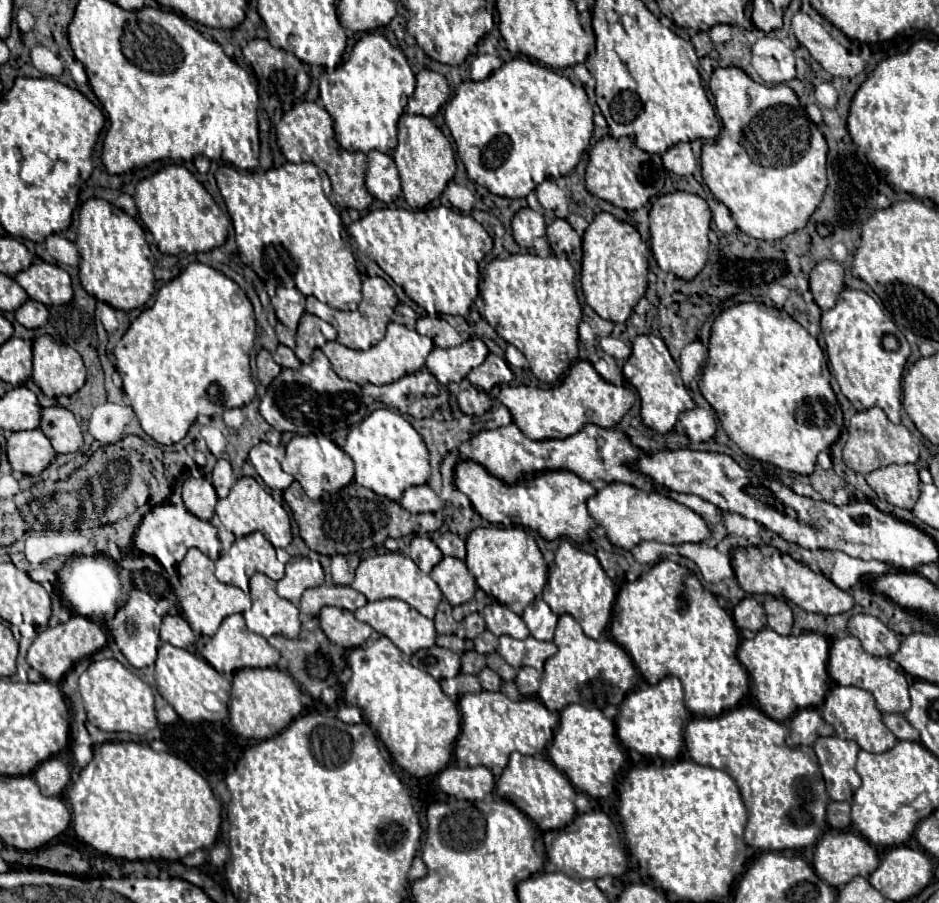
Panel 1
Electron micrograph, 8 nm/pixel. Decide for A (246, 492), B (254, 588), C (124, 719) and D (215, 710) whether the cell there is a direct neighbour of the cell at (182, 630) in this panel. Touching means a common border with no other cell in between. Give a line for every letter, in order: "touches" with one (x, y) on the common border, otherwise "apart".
A: apart
B: apart
C: apart
D: touches (173, 645)

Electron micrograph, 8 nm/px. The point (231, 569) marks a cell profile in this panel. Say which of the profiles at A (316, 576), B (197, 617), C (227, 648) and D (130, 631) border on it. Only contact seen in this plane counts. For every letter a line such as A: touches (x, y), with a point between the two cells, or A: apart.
A: touches (284, 573)
B: touches (226, 583)
C: apart
D: apart

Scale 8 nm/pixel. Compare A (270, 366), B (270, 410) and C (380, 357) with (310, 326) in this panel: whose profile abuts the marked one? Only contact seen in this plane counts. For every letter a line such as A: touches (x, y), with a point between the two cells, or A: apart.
A: apart
B: touches (311, 355)
C: touches (327, 341)

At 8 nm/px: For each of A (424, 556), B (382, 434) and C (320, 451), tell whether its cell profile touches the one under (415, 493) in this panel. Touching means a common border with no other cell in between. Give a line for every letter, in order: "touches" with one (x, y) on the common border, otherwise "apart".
A: apart
B: touches (410, 487)
C: apart

